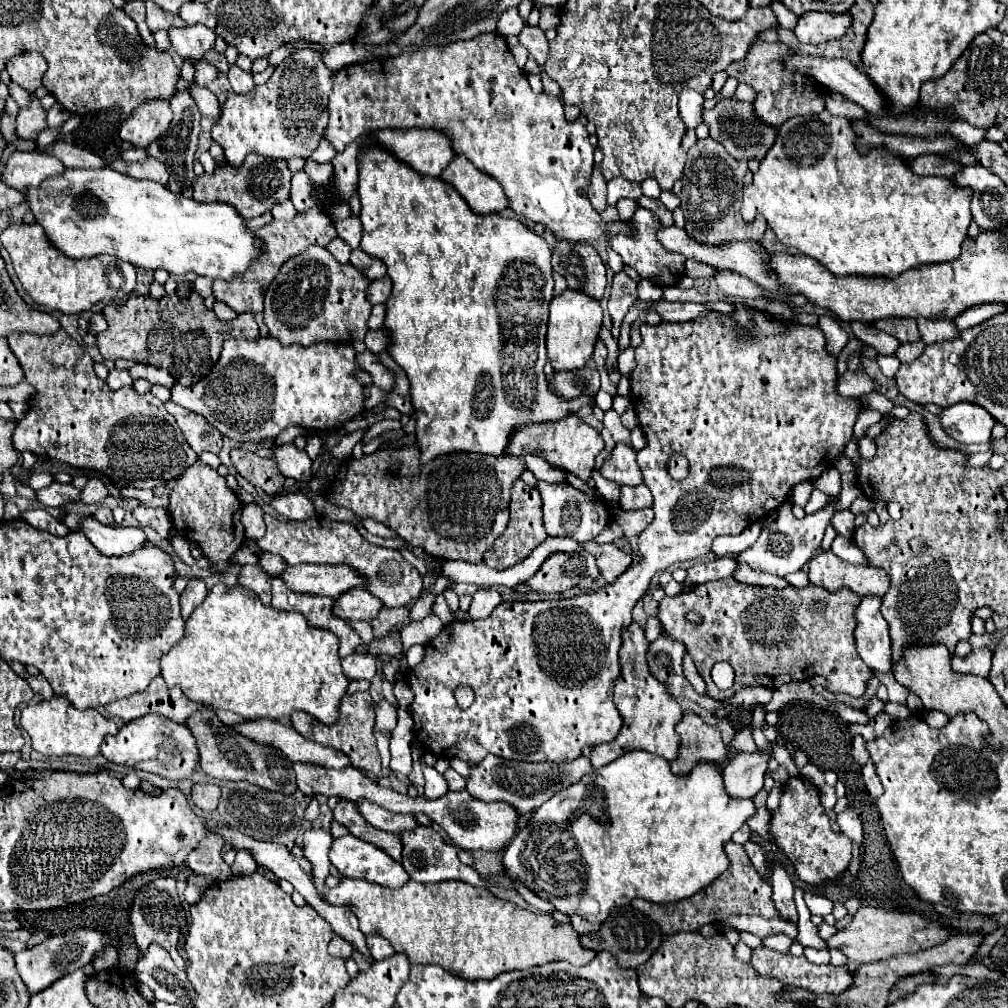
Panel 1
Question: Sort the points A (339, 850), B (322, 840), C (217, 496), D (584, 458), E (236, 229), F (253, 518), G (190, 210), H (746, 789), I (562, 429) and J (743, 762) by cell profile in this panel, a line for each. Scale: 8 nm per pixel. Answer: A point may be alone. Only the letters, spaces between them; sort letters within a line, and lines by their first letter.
A
B
C
D I
E G
F
H J

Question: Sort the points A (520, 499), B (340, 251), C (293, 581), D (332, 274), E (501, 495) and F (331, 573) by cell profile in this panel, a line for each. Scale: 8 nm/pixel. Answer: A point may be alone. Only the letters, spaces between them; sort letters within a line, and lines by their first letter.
A
B
C F
D
E

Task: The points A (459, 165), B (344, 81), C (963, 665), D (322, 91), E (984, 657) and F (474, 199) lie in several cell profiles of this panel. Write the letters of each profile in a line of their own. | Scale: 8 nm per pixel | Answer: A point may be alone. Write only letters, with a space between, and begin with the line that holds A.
A F
B
C E
D

